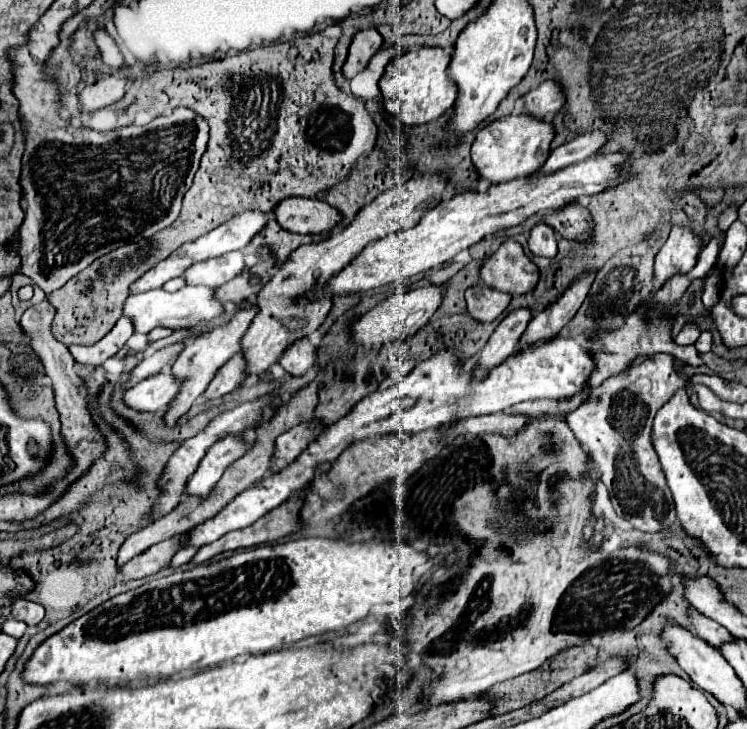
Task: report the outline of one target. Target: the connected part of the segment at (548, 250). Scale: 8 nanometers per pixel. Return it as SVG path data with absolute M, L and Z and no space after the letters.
M539 223L531 229L531 237L529 237L529 249L533 255L537 257L555 257L557 255L557 239L555 239L555 231L545 225Z

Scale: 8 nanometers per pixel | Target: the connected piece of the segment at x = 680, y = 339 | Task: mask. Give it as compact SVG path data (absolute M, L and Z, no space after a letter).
M695 321L685 323L685 327L681 329L681 333L675 337L677 345L693 345L699 337L699 325Z

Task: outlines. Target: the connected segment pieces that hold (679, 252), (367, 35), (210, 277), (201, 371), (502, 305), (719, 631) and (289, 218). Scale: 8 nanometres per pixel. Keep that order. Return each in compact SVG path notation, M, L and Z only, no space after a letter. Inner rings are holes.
M673 227L667 243L655 257L653 289L661 289L673 275L689 273L697 263L701 237L695 237L685 227Z
M371 27L371 29L357 31L357 35L351 41L347 61L343 65L343 75L347 79L353 79L359 71L363 71L369 59L375 55L375 51L381 47L381 43L383 43L383 37L379 35L377 29Z
M231 251L227 255L215 257L215 259L205 259L205 263L195 263L185 271L185 281L187 285L203 285L203 287L219 287L233 279L237 273L241 273L245 267L243 253L241 251Z
M257 307L243 309L227 325L215 329L213 333L209 333L205 337L197 337L195 341L191 341L191 343L185 345L183 353L173 363L173 375L183 381L178 395L163 416L163 421L167 426L174 426L178 419L189 411L196 399L204 393L207 385L211 383L211 379L217 373L217 369L221 365L225 365L235 353L239 353L239 339L243 337L243 333L247 331L247 327L251 325L255 313L257 313Z
M485 285L471 287L465 291L467 311L477 323L493 323L509 305L511 297L507 293L499 293Z
M689 605L689 619L693 623L693 631L705 639L707 643L711 643L713 647L719 647L723 641L727 641L731 635L729 631L725 631L725 627L721 627L717 621L701 615L701 611L697 611L693 605Z
M293 197L283 199L273 209L277 223L306 223L309 234L321 234L337 230L339 224L339 211L327 205L321 199L309 197Z

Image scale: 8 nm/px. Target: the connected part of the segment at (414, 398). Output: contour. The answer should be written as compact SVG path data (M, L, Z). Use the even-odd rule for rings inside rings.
M555 337L551 341L537 343L523 353L511 355L505 363L495 367L481 383L471 383L471 369L457 367L455 351L439 351L431 359L419 363L407 377L399 381L399 385L391 385L383 391L377 389L365 399L361 399L341 421L329 425L291 465L287 465L279 473L273 473L271 477L265 477L259 485L245 489L229 503L229 507L225 507L225 511L221 509L213 519L207 519L205 523L193 527L193 531L187 531L185 535L189 535L189 539L185 539L181 547L203 547L227 535L229 531L243 529L255 523L259 517L279 507L295 491L309 485L321 463L335 461L355 441L375 439L399 431L415 435L419 431L433 429L453 419L499 413L527 399L571 399L587 389L587 381L593 373L593 367L597 367L597 363L593 363L589 347L575 339Z

